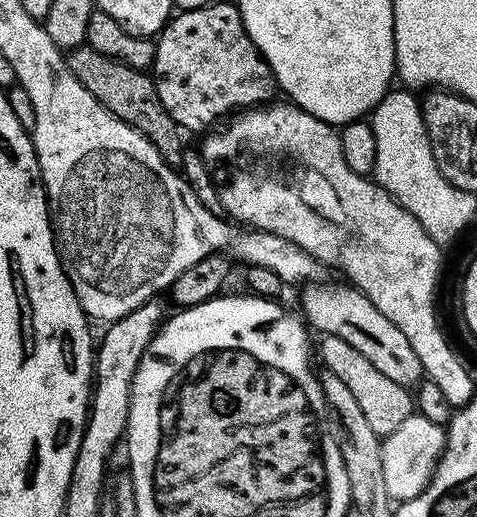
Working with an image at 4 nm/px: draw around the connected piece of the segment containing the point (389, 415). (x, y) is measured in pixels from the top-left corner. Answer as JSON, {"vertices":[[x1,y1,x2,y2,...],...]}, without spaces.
{"vertices":[[322,336,320,340,321,361,325,364,324,368,339,375,339,379,343,379,343,384,352,391,355,400,359,402,359,407,363,410,363,416,367,418,371,431,375,431,382,439,389,437,391,431,395,431,395,427,399,427,399,423,403,423,403,419,407,419,414,412,415,401,410,390,387,379,387,375,381,374,362,353,355,351,351,343,338,337]]}

